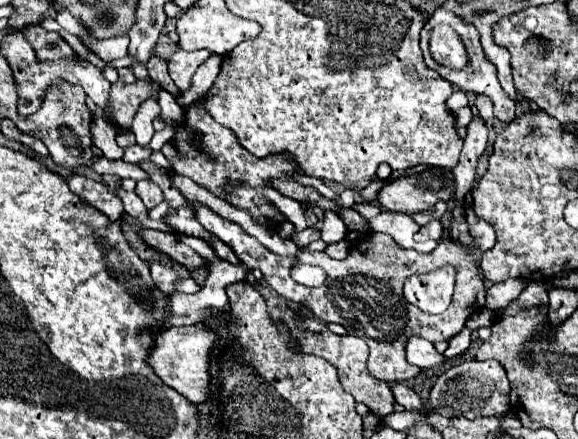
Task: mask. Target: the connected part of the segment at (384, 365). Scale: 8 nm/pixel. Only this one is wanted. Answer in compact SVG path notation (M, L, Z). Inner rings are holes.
M193 202L193 212L197 220L219 240L223 240L237 258L247 268L261 270L267 284L283 298L297 302L299 306L313 312L315 318L323 322L337 322L347 328L351 336L359 336L367 342L371 354L369 354L369 372L377 380L383 382L403 382L409 378L415 378L421 370L411 366L405 360L405 342L409 336L423 336L429 342L441 342L451 340L457 336L465 320L485 308L485 284L479 274L477 262L459 242L455 240L443 240L437 244L437 248L429 254L417 252L417 250L405 250L401 248L389 234L373 234L357 242L357 246L349 252L345 260L329 258L325 252L311 252L311 250L299 250L295 258L279 256L271 250L267 250L257 238L249 236L243 228L239 228L235 222L229 222L215 212L211 212L207 206ZM295 264L315 264L321 266L327 272L327 280L321 288L307 288L297 284L291 278L291 270ZM445 264L455 266L457 278L455 278L455 292L449 308L441 316L431 316L427 312L421 312L417 306L409 304L403 296L403 282L413 274L425 274L435 268L441 268Z

